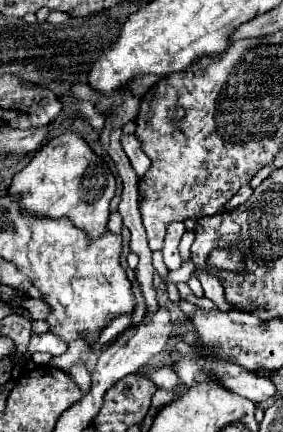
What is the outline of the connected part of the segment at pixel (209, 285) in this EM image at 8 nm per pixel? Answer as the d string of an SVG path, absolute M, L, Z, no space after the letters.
M196 270L196 276L198 276L198 280L200 280L200 284L202 284L202 288L204 288L204 296L208 298L208 300L212 300L216 306L218 306L218 310L230 310L230 304L226 302L226 298L224 298L224 288L222 288L222 284L212 276L208 276L208 274L202 274L200 270Z

